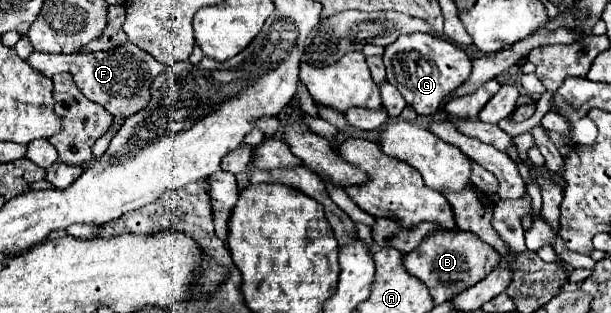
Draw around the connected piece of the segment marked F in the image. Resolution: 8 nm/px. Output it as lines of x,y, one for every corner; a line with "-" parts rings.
131,42
109,52
79,52
69,56
53,56
35,50
27,58
27,64
47,78
53,78
55,74
61,72
69,72
75,78
77,88
85,94
85,98
105,106
113,116
125,116
125,118
147,106
149,86
153,78
165,70
161,62
157,62
151,54
147,54
145,50
137,48

